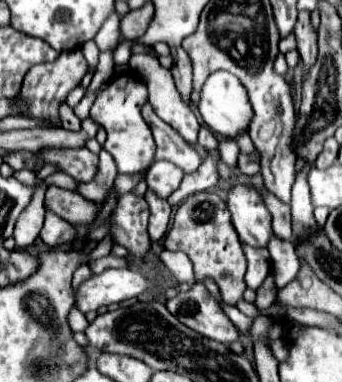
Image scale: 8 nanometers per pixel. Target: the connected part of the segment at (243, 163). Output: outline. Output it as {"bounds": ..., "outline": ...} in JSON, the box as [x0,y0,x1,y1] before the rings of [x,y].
{"bounds":[237,151,259,175],"outline":[[[255,151],[253,155],[239,153],[237,167],[239,167],[239,171],[245,173],[245,175],[255,175],[255,173],[259,173],[259,153],[257,153],[257,151]]]}

